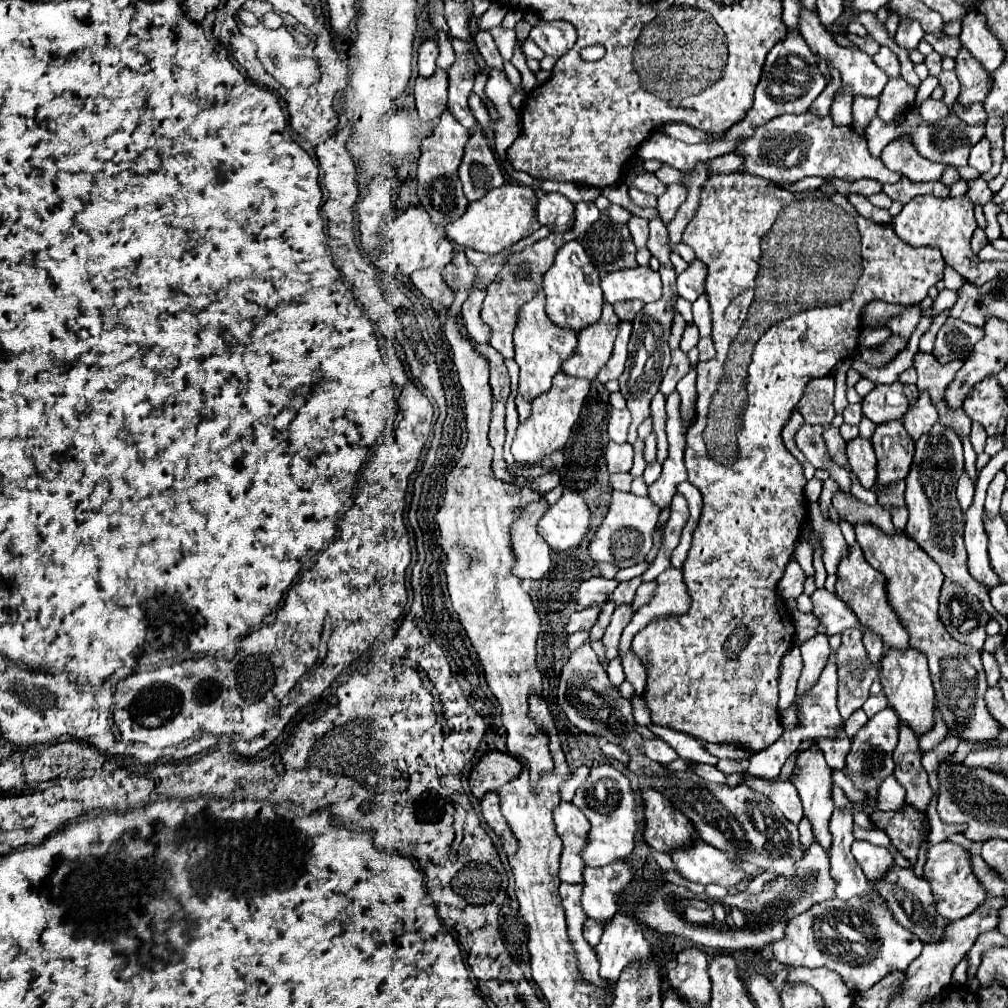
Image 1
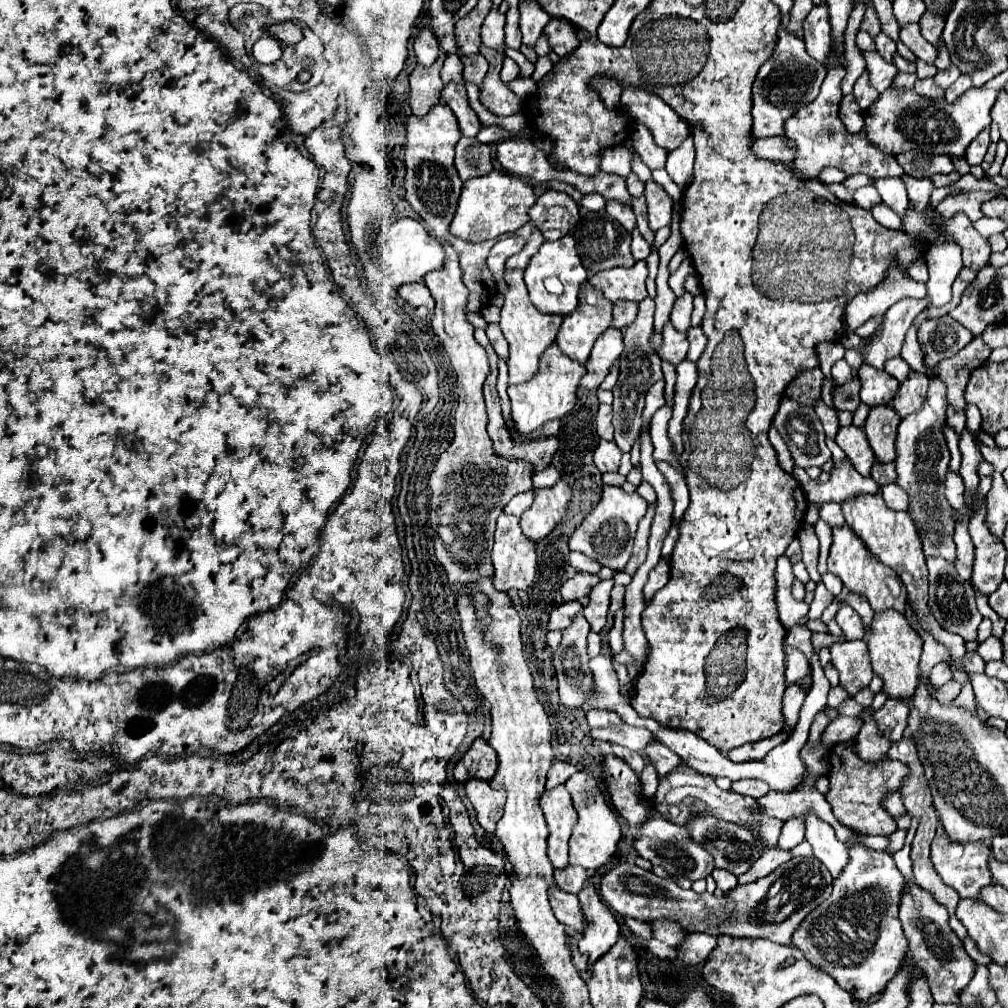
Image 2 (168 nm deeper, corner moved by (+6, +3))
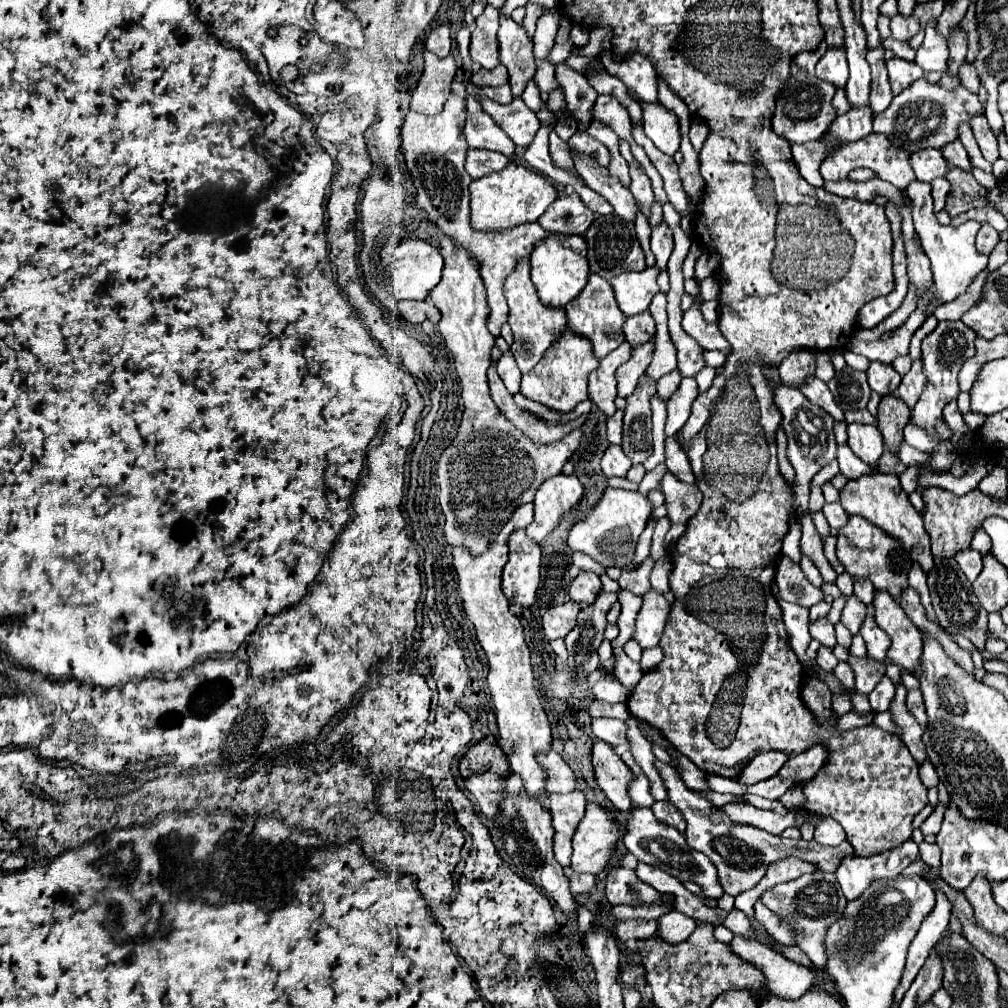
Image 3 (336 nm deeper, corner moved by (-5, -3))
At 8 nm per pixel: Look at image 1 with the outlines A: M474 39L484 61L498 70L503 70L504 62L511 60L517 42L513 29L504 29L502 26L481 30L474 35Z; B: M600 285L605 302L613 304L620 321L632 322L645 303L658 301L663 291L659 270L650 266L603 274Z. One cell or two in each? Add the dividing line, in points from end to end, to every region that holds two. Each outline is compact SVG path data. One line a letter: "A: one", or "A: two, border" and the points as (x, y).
A: two, border (489, 29), (499, 54), (505, 60)
B: two, border (613, 304), (626, 299), (639, 299), (644, 304)

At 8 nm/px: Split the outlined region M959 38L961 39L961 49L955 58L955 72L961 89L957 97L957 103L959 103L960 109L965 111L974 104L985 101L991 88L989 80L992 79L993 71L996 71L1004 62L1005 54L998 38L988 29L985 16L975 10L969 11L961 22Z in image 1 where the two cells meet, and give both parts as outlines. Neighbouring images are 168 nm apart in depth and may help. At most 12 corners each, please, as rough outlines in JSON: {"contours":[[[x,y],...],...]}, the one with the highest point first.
{"contours":[[[969,11],[961,22],[961,48],[969,49],[990,75],[1004,49],[985,16]],[[961,48],[955,72],[957,103],[965,111],[985,101],[992,75]]]}

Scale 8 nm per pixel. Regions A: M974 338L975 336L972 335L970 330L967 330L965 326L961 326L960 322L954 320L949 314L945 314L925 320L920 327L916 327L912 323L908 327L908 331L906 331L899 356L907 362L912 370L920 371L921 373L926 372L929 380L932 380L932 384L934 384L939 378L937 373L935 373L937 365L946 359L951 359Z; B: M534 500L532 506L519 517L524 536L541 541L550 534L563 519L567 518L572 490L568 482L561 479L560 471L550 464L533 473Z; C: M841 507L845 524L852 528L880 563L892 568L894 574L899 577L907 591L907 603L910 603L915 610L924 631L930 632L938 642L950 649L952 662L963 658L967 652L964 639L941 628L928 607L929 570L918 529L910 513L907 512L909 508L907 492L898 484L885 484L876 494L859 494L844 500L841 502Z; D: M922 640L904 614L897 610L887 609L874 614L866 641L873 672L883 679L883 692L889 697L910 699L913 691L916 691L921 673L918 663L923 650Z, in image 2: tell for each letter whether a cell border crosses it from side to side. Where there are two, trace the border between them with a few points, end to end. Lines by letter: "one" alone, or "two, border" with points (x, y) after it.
A: two, border (917, 327), (916, 339), (922, 352), (923, 366), (926, 371)
B: two, border (560, 479), (552, 485), (533, 488)
C: two, border (880, 489), (883, 500), (888, 506), (896, 510), (906, 511)
D: one

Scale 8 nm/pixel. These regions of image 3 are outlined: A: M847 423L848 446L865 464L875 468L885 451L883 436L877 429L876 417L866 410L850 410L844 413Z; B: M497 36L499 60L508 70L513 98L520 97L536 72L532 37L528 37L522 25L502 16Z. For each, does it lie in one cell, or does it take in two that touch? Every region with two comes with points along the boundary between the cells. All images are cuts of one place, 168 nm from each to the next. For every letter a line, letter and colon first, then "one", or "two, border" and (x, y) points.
A: two, border (874, 424), (854, 422), (847, 425)
B: one

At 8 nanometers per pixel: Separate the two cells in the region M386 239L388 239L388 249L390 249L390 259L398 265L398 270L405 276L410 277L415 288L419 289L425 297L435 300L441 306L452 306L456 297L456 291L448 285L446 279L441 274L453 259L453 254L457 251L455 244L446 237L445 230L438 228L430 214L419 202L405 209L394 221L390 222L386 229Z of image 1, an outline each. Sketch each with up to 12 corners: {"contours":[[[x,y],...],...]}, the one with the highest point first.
{"contours":[[[419,202],[386,229],[390,259],[410,276],[457,251]],[[427,267],[409,277],[415,288],[441,306],[452,306],[456,291],[441,270]]]}

